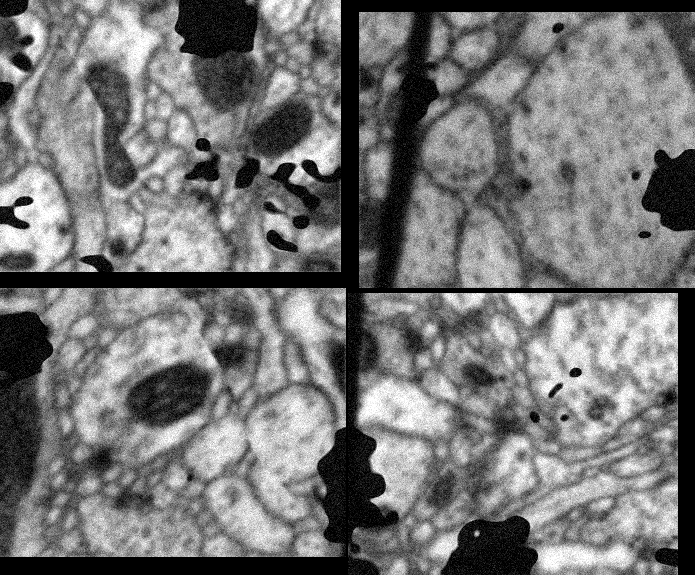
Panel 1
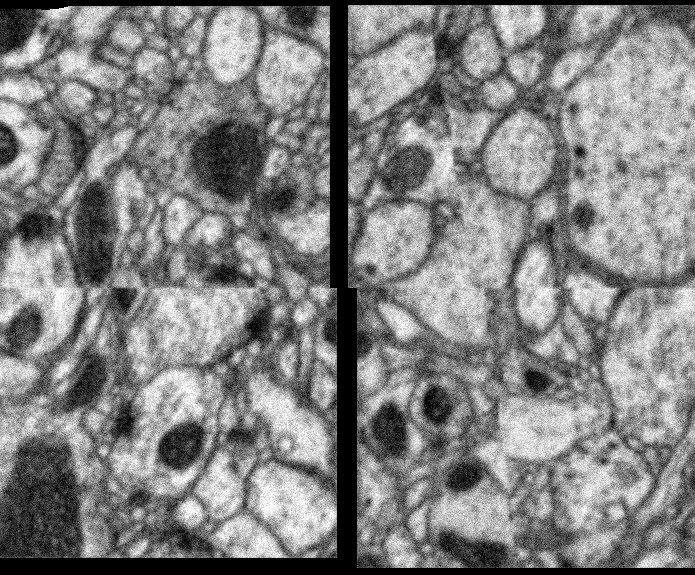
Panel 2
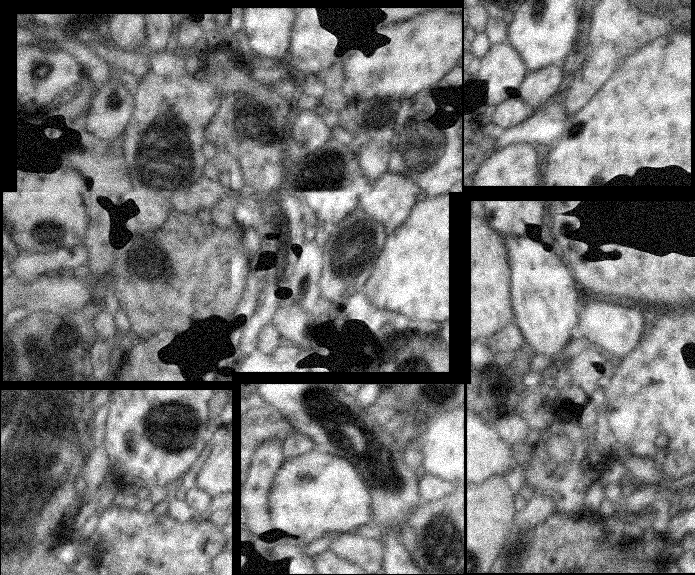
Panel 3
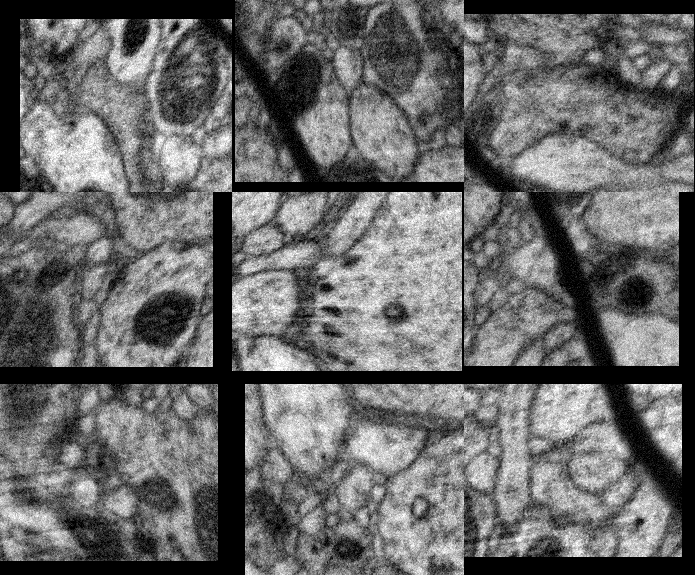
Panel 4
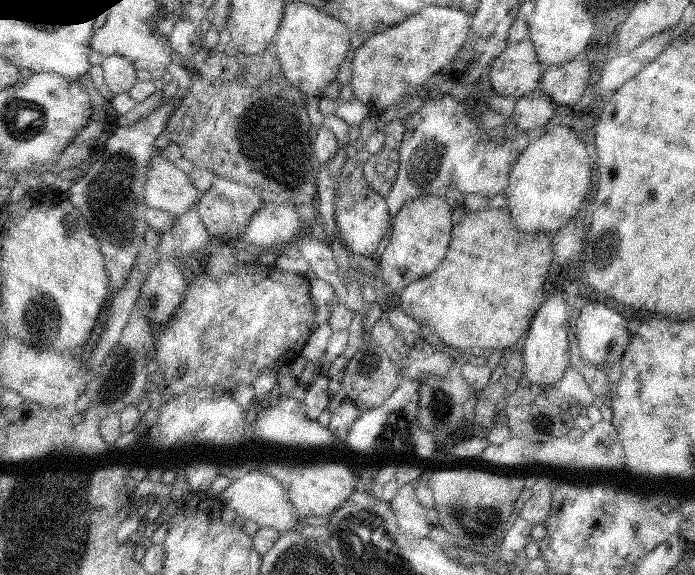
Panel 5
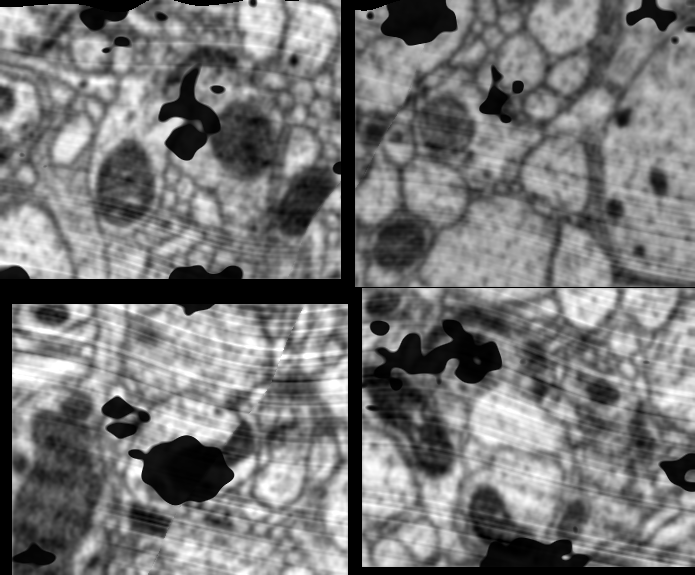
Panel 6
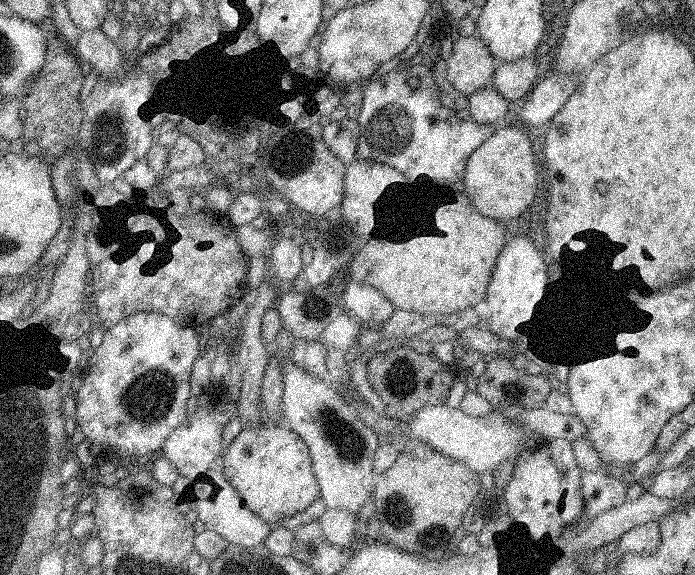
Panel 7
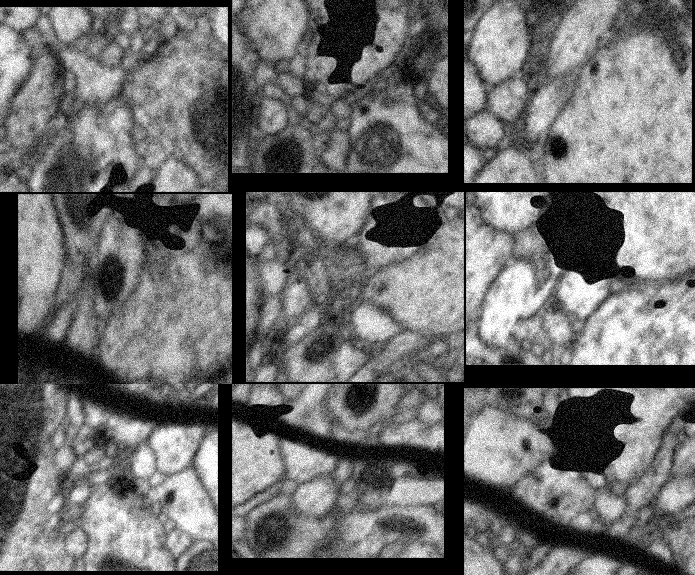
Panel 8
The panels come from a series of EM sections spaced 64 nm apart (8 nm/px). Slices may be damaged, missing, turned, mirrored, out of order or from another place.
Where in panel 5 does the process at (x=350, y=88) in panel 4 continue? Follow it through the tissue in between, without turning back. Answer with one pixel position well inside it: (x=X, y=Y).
(x=382, y=170)

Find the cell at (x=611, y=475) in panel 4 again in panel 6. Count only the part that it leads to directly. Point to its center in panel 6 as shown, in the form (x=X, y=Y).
(x=389, y=555)

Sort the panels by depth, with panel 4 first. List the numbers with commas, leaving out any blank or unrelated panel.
4, 3, 6, 1, 7, 8, 2, 5

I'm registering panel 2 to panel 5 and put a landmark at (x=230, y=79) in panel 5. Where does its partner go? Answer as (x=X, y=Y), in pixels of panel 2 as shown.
(x=200, y=106)

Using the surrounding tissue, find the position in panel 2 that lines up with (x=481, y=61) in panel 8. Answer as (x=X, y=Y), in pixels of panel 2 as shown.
(x=496, y=25)

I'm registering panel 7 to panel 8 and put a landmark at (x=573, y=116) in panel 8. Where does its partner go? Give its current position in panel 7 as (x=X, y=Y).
(x=585, y=103)

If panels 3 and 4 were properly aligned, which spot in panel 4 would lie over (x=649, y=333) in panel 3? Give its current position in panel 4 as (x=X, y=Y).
(x=427, y=454)

